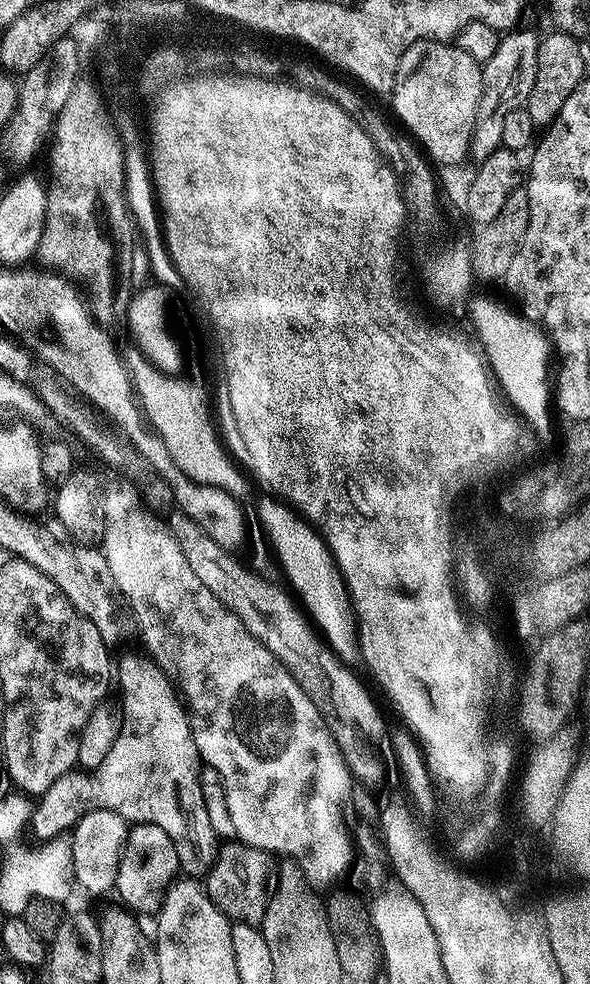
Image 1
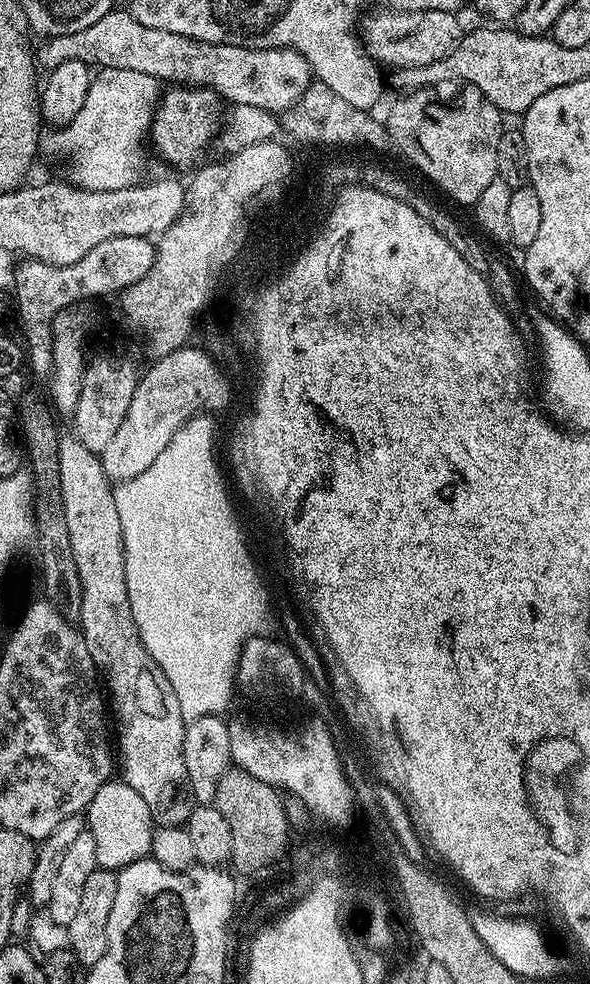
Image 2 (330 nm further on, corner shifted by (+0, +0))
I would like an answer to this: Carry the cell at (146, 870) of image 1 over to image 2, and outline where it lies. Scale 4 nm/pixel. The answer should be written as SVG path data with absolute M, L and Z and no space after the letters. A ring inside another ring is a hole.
M110 778L86 809L86 831L94 838L96 863L101 868L119 870L145 859L152 850L154 821L152 807L123 779Z

